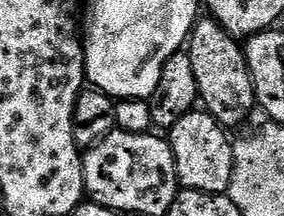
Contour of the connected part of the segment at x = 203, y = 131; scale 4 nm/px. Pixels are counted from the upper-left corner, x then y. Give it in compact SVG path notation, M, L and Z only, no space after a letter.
M201 108L190 110L187 116L183 116L183 120L168 127L167 141L175 156L177 181L184 189L198 190L204 194L225 194L228 191L233 171L233 142L225 134L228 134L226 127L218 124L210 114Z

